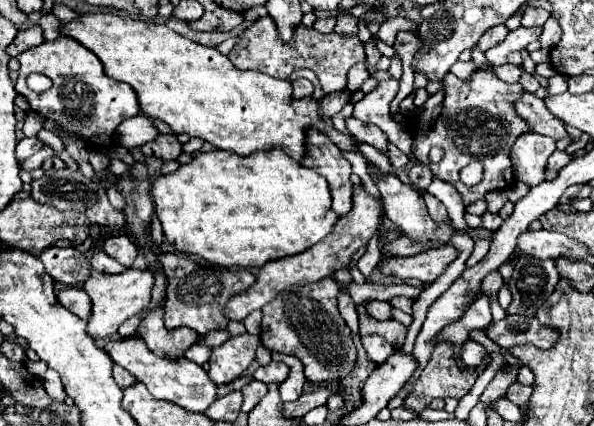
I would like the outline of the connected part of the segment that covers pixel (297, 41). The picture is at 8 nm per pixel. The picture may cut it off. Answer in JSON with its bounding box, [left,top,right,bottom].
[228,17,366,93]

